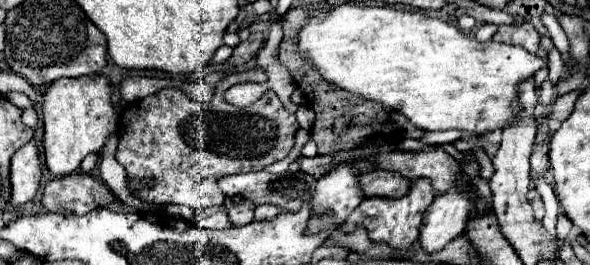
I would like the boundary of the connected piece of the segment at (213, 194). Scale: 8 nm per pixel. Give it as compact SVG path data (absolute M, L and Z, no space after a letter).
M251 69L225 75L225 79L217 83L209 103L199 103L181 89L167 87L123 109L115 159L125 167L127 177L145 183L135 191L137 199L153 205L187 205L195 211L221 205L225 196L218 182L225 175L235 174L223 172L223 159L249 159L255 171L289 155L299 123L295 115L283 107L277 93L269 89L257 103L243 109L223 99L225 89L247 81L265 83L267 73Z

